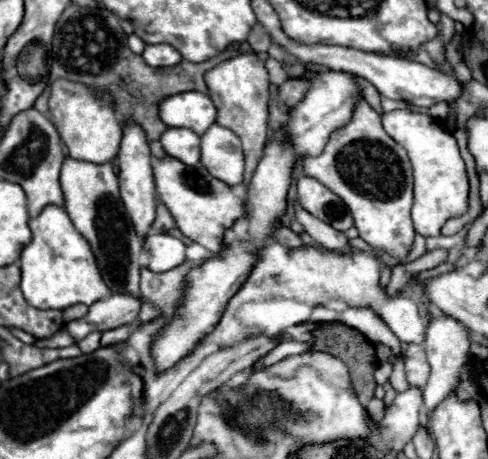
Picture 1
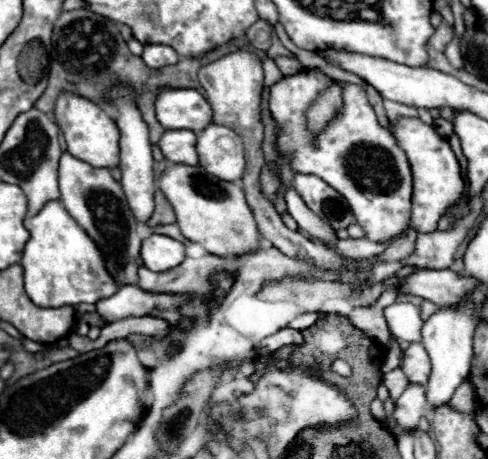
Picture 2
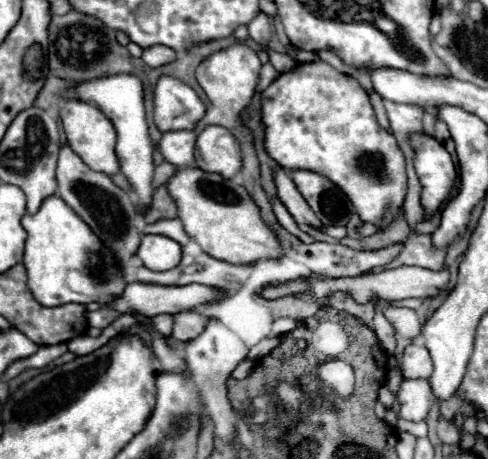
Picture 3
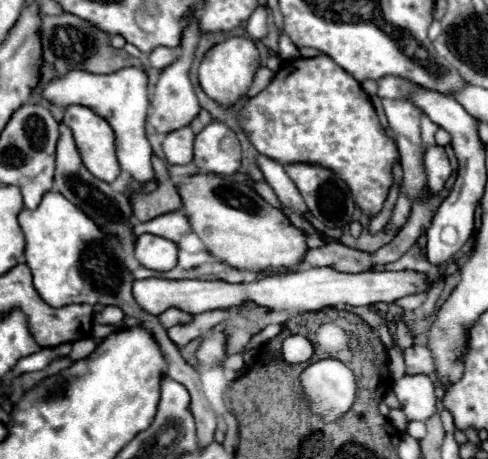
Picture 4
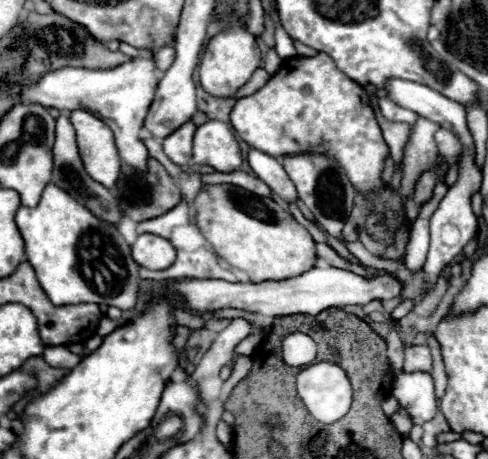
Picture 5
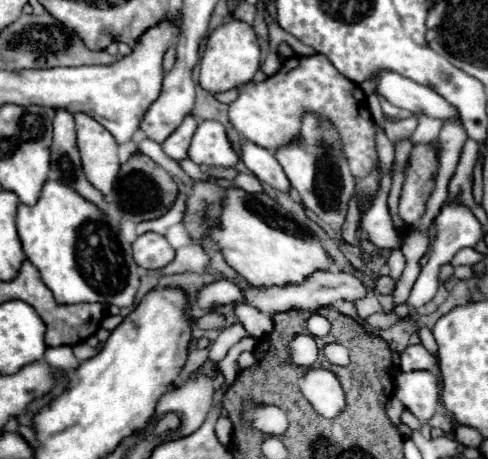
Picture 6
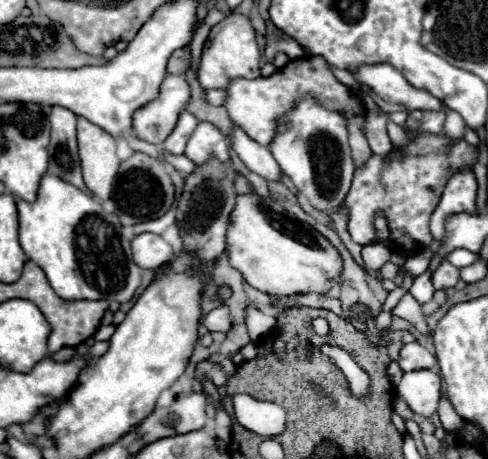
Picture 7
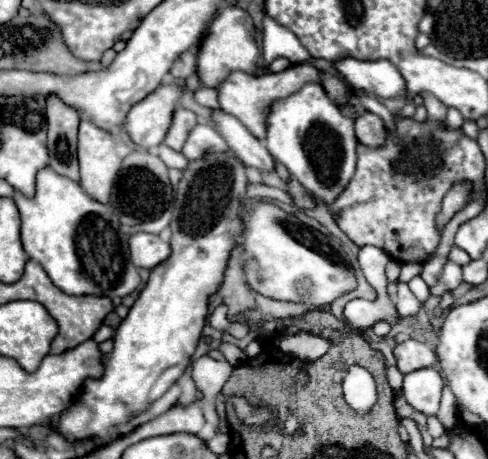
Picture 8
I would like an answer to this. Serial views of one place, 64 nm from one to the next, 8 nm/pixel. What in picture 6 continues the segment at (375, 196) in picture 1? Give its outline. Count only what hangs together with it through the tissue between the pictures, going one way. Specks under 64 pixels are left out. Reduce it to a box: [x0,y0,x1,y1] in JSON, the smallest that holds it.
[230,54,378,178]

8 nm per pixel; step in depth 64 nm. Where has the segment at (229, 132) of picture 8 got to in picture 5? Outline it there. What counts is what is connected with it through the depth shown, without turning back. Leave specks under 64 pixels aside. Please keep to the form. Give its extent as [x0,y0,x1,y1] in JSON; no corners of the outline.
[248,150,298,204]

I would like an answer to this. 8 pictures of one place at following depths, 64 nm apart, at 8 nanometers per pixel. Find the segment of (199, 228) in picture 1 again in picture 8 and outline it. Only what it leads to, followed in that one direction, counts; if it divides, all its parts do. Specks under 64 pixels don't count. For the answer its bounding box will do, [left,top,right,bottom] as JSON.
[238,202,356,306]

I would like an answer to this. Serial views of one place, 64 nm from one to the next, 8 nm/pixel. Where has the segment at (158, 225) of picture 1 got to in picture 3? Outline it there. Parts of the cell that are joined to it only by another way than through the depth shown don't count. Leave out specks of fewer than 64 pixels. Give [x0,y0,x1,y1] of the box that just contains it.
[144,188,176,224]

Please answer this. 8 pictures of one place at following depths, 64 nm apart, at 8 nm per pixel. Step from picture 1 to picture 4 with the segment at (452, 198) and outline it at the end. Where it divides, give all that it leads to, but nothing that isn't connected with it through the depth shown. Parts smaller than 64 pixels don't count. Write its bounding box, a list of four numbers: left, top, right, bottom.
[424,146,452,194]

